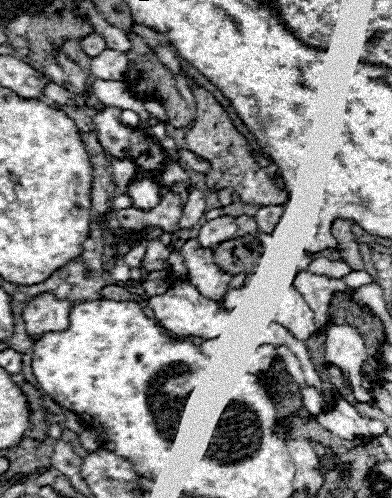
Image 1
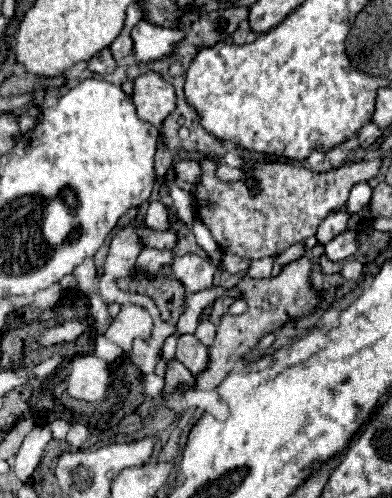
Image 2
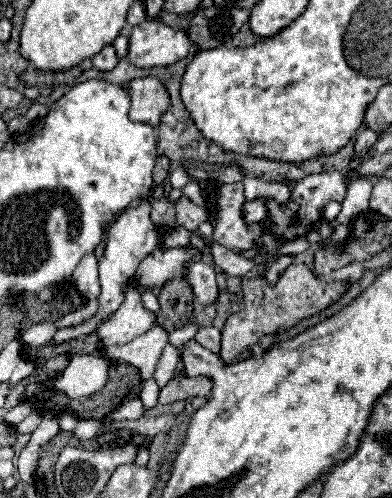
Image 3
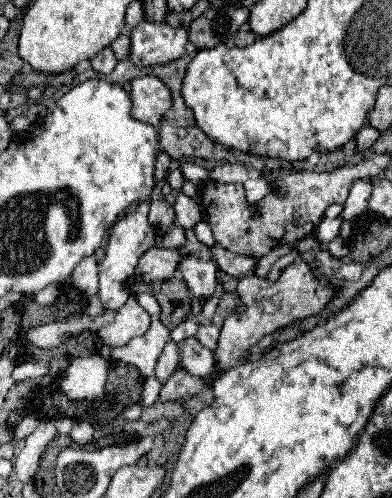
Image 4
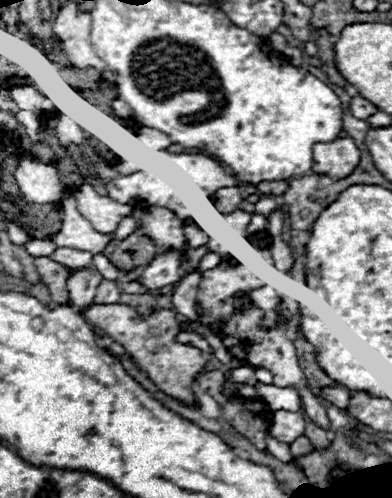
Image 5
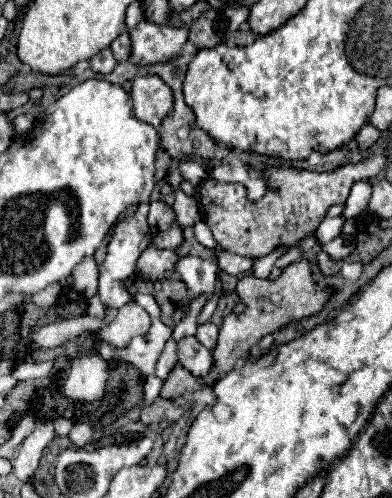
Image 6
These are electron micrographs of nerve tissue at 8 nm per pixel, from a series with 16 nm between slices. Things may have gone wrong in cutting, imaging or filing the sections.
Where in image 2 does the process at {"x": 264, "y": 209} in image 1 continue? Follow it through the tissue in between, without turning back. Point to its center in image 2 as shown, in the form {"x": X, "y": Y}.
{"x": 206, "y": 332}

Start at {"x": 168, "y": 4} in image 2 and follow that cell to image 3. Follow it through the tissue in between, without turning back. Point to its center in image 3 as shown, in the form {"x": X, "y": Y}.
{"x": 153, "y": 2}

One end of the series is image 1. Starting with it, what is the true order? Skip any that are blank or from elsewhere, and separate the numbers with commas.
1, 3, 5, 4, 6, 2

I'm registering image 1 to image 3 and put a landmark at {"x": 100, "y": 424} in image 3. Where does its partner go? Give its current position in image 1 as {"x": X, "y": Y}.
{"x": 391, "y": 323}

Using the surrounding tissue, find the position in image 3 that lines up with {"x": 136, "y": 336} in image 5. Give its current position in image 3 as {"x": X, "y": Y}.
{"x": 258, "y": 319}

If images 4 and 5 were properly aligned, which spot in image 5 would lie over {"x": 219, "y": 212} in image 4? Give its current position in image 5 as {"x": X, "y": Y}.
{"x": 233, "y": 269}

